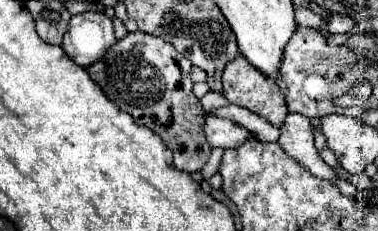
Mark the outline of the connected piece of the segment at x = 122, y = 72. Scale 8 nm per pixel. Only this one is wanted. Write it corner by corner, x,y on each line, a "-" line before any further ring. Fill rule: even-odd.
131,32
117,40
117,44
103,54
103,60
91,64
87,72
109,100
113,100
123,112
129,112
139,126
145,126
163,138
173,150
175,168
197,172
207,164
211,146
203,132
203,106
191,92
191,64
171,44
151,34

